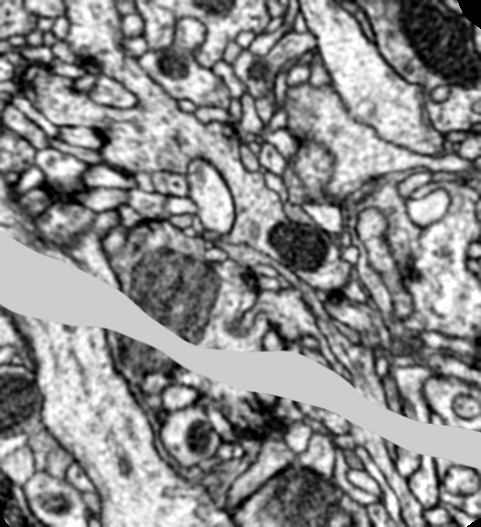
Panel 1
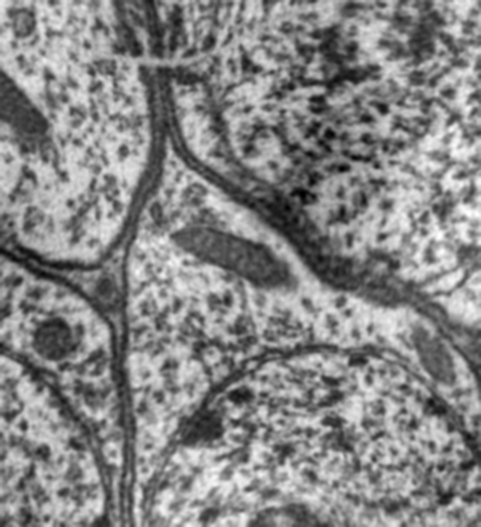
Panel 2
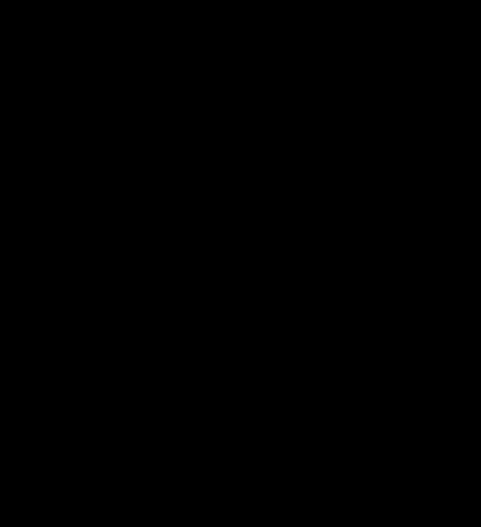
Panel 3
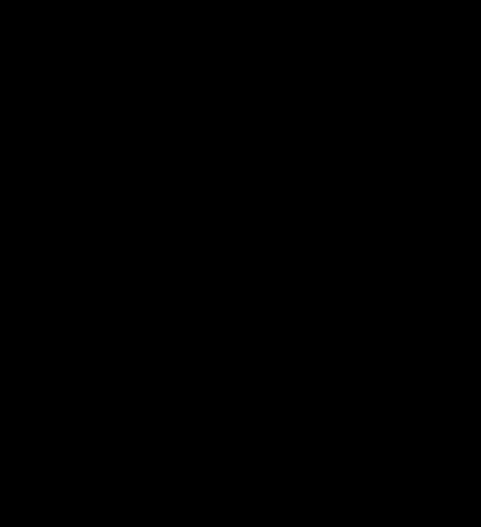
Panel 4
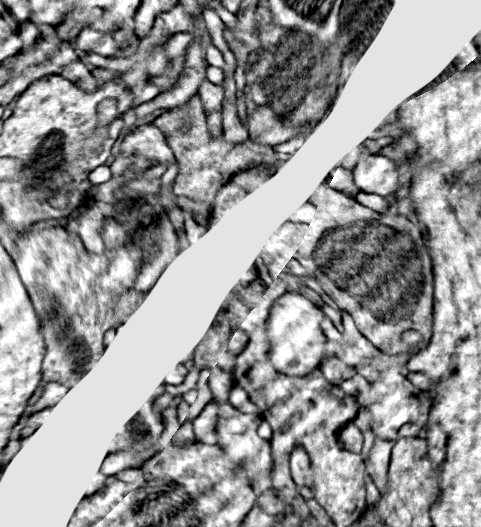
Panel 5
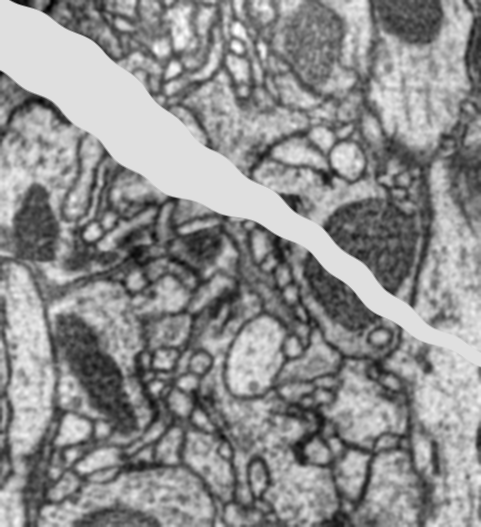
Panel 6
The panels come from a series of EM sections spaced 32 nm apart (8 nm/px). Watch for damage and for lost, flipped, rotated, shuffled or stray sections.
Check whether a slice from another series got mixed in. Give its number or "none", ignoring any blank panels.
2

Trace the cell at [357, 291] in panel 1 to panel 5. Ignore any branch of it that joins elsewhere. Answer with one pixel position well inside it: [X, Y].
[123, 163]

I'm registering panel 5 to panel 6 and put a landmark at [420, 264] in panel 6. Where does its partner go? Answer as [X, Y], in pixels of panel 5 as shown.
[435, 284]

